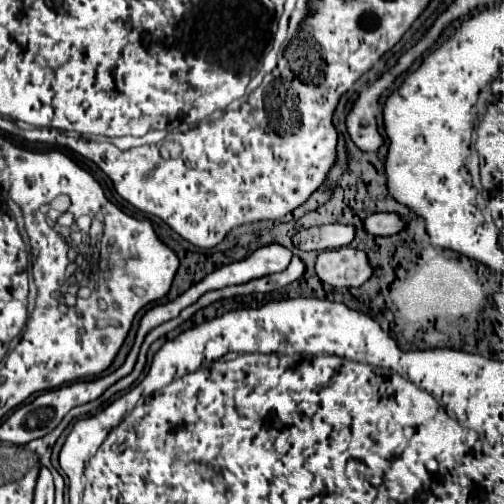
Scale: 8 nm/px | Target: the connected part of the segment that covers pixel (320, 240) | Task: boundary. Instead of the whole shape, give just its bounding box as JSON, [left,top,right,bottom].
[294,225,356,251]

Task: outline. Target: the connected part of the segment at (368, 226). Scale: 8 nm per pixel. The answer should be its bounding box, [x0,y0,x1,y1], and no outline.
[364,213,406,235]

